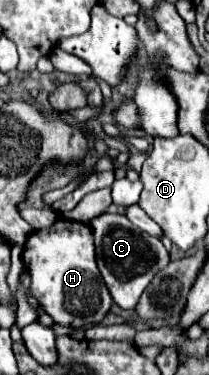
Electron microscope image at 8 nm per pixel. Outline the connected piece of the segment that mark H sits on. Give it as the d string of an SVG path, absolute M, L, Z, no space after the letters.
M59 217L49 229L33 231L23 247L23 263L31 277L31 295L37 297L57 325L73 329L95 325L113 305L97 269L93 231L85 223Z

